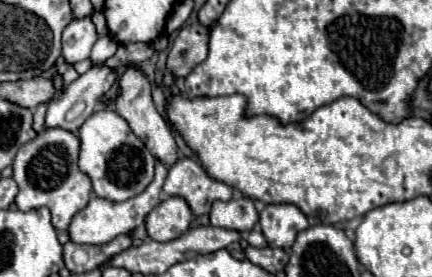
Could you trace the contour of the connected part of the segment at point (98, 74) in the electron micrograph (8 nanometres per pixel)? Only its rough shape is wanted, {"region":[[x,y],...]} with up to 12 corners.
{"region":[[105,66],[47,106],[43,128],[77,132],[117,76]]}

